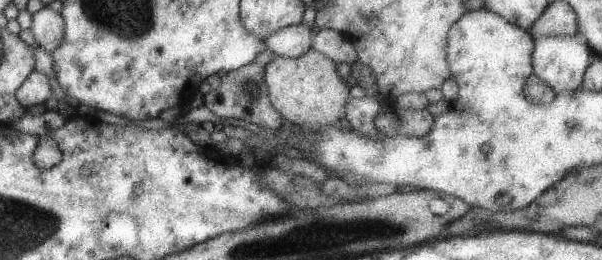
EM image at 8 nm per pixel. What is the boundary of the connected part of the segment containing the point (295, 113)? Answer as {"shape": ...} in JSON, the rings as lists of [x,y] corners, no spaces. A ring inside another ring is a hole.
{"shape":[[[309,49],[298,58],[275,56],[268,65],[263,67],[263,81],[269,103],[288,125],[295,124],[299,127],[304,125],[307,128],[313,128],[340,122],[345,115],[344,104],[350,98],[349,88],[345,85],[345,81],[339,77],[335,64],[316,51]]]}

